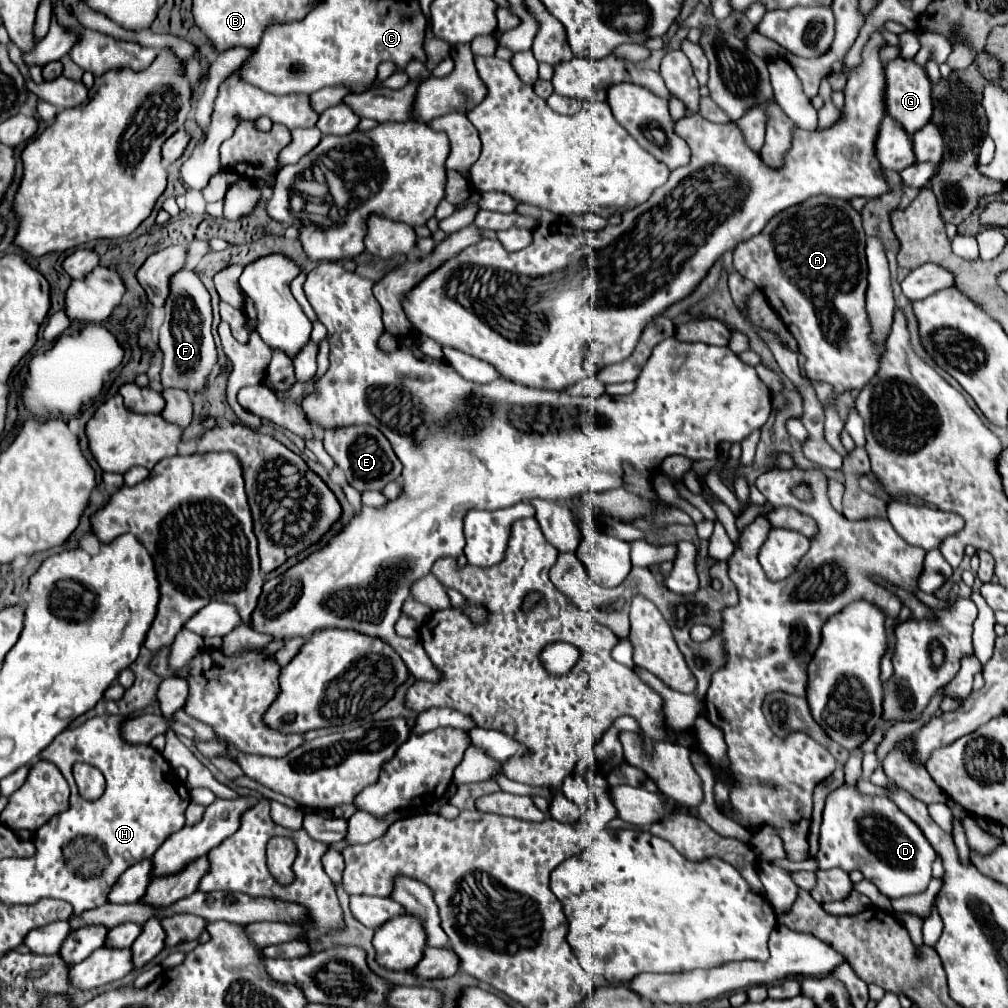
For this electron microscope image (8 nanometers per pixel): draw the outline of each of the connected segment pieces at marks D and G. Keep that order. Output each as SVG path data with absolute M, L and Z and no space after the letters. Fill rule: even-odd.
M846 783L826 797L818 851L820 869L852 865L840 869L858 869L882 895L898 899L922 893L928 887L934 861L936 851L924 839L922 831L904 813L898 813L896 805L886 797L862 795L856 785Z
M898 57L886 65L886 85L886 113L894 117L910 135L914 135L932 117L932 83L928 79L926 69L912 59Z

